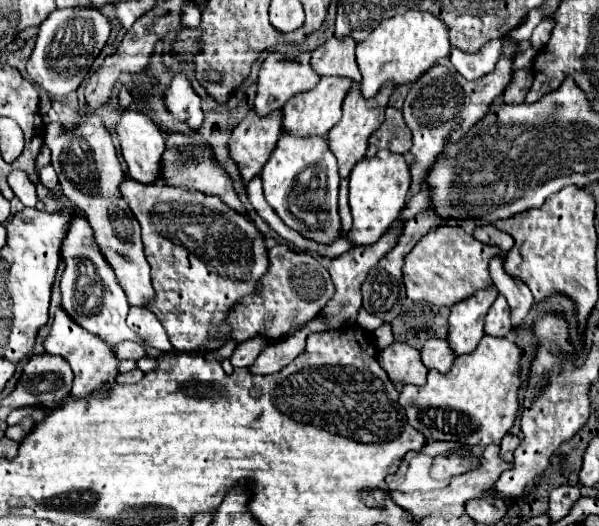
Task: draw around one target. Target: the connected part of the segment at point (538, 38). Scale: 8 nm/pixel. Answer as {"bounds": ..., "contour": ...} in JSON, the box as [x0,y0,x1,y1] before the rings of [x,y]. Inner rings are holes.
{"bounds":[530,19,554,49],"contour":[[[550,19],[550,21],[542,21],[542,23],[534,29],[534,33],[532,33],[532,37],[530,37],[530,47],[532,47],[532,49],[542,49],[544,43],[548,43],[550,33],[552,33],[552,25],[554,25],[554,21]]]}

